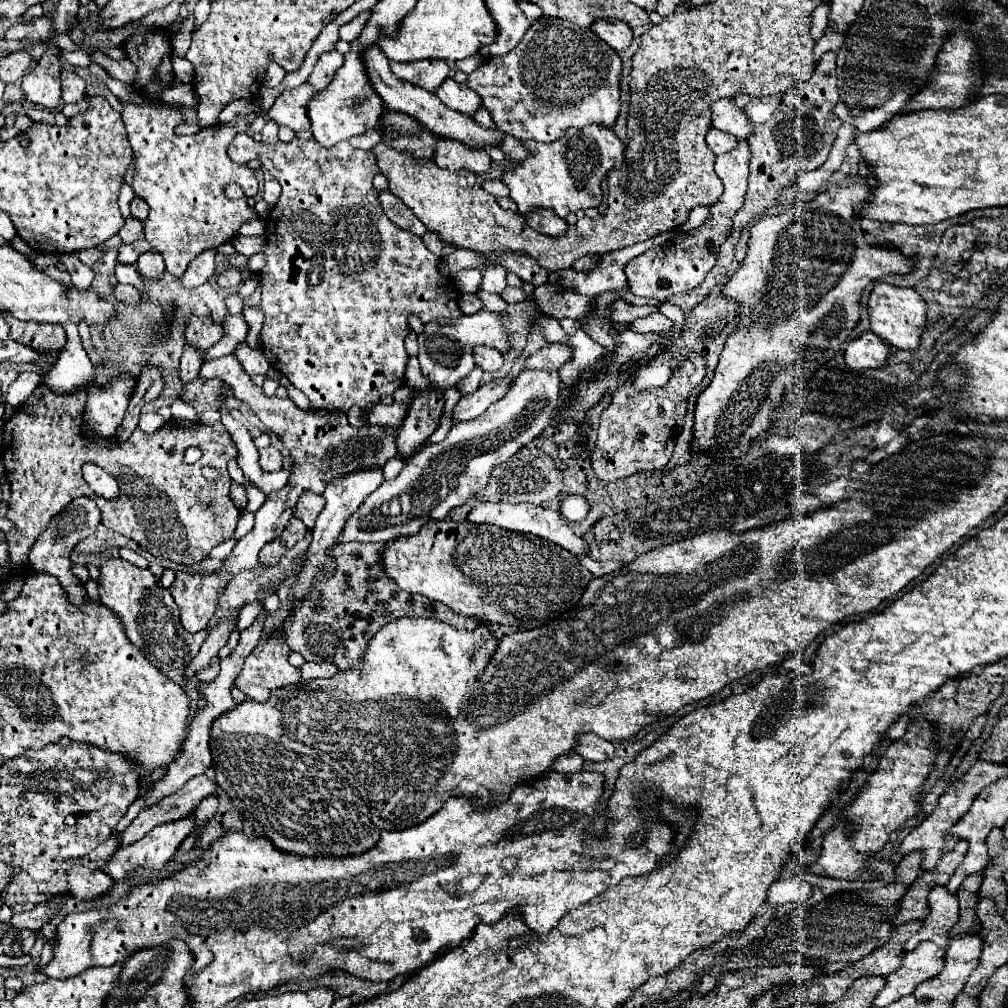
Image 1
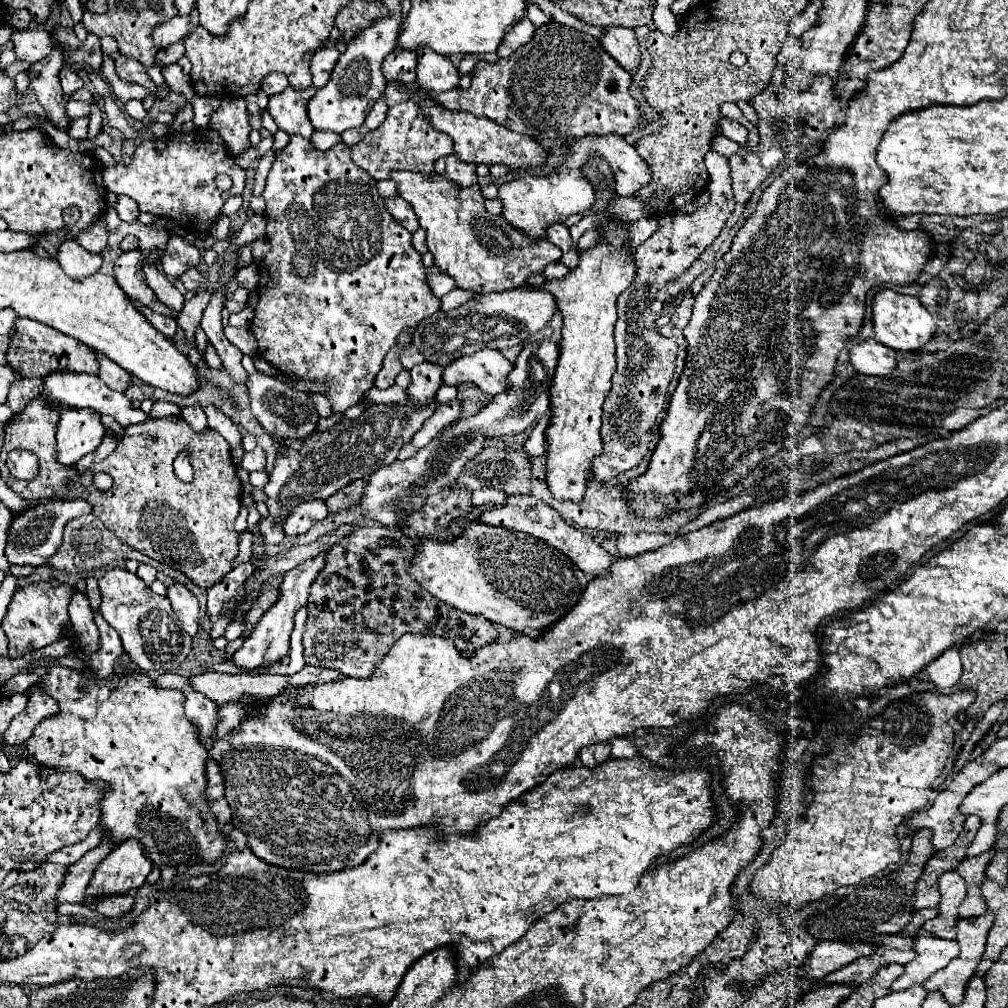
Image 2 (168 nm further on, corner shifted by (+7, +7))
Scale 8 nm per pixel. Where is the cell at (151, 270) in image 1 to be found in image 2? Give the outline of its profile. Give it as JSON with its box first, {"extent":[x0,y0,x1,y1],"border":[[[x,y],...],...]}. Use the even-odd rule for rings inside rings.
{"extent":[144,266,184,314],"border":[[[144,266],[144,276],[148,286],[158,296],[158,300],[178,314],[184,306],[184,296],[168,282],[168,278],[160,270],[156,270],[156,266]]]}

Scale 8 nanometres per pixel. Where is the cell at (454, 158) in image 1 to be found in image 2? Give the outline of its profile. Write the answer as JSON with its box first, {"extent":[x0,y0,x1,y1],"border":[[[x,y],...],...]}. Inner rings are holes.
{"extent":[434,154,478,188],"border":[[[454,154],[452,156],[444,156],[436,162],[434,170],[438,174],[442,174],[444,178],[448,178],[450,182],[454,182],[460,188],[468,188],[472,184],[478,184],[478,176],[476,176],[476,166],[474,164],[466,164],[460,162]]]}

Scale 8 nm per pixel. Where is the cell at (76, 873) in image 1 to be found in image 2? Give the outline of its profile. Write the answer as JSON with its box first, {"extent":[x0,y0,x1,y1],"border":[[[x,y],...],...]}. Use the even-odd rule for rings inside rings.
{"extent":[94,894,136,920],"border":[[[124,894],[124,896],[106,896],[100,898],[100,902],[94,906],[94,910],[98,910],[100,914],[112,918],[112,920],[120,920],[124,914],[128,914],[134,908],[136,900],[132,894]]]}

